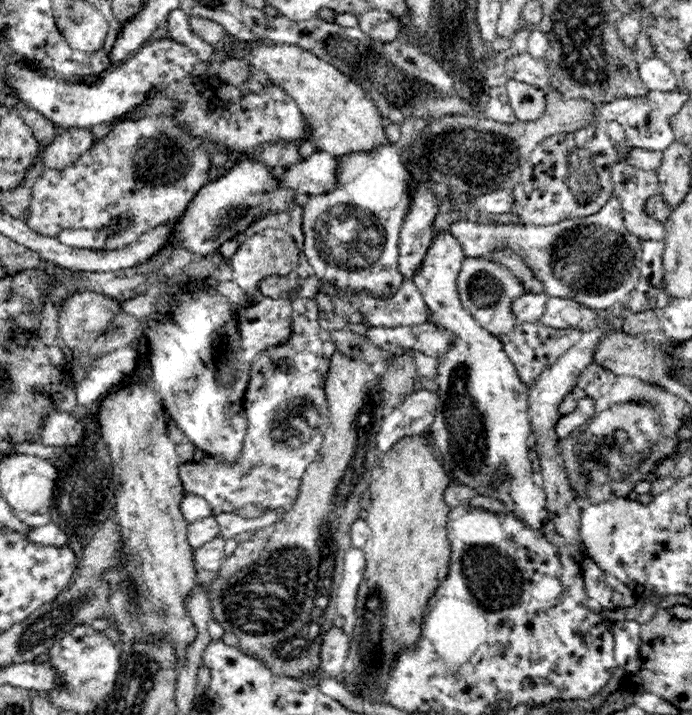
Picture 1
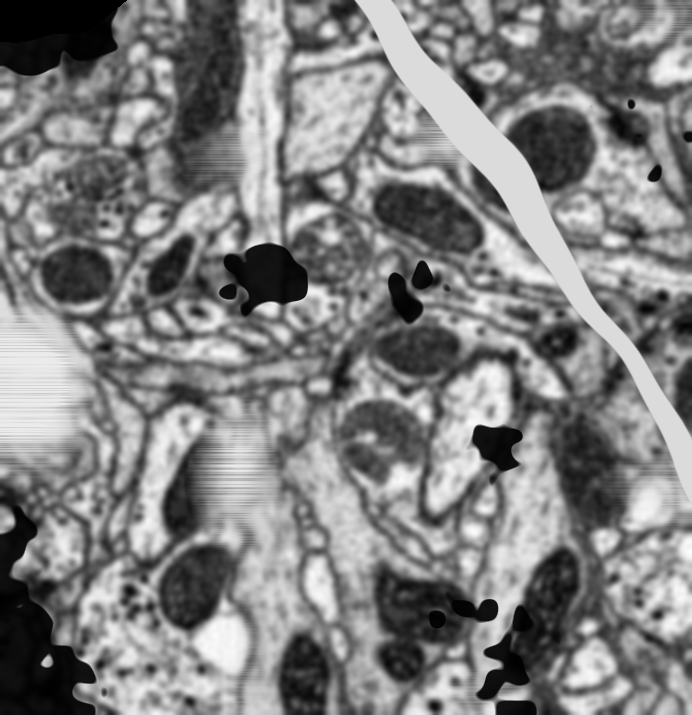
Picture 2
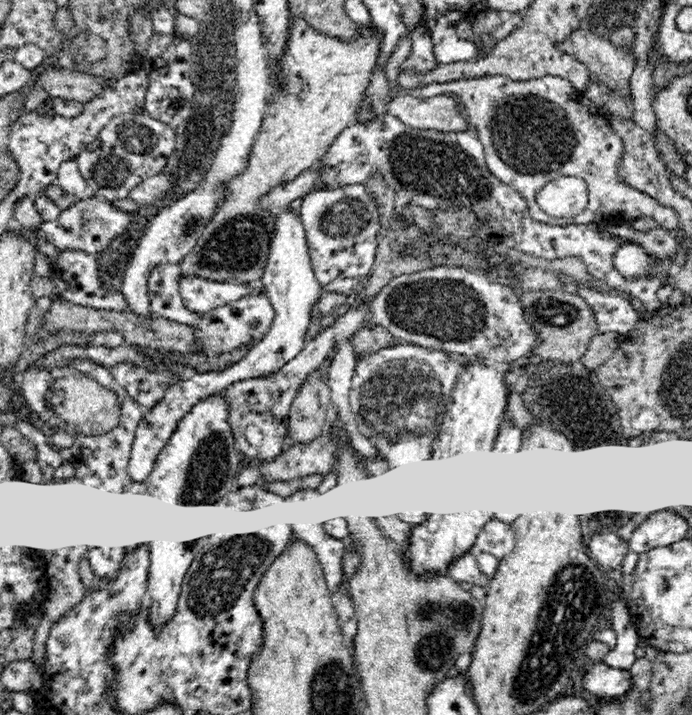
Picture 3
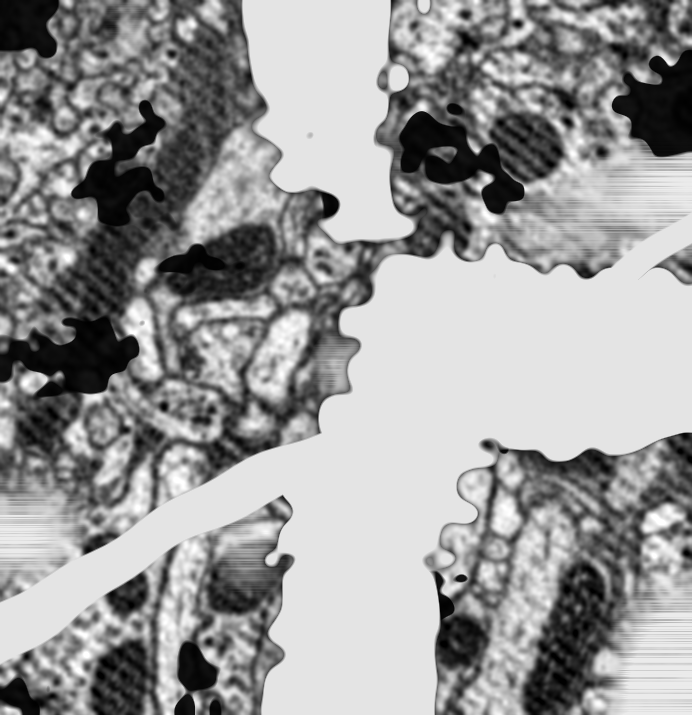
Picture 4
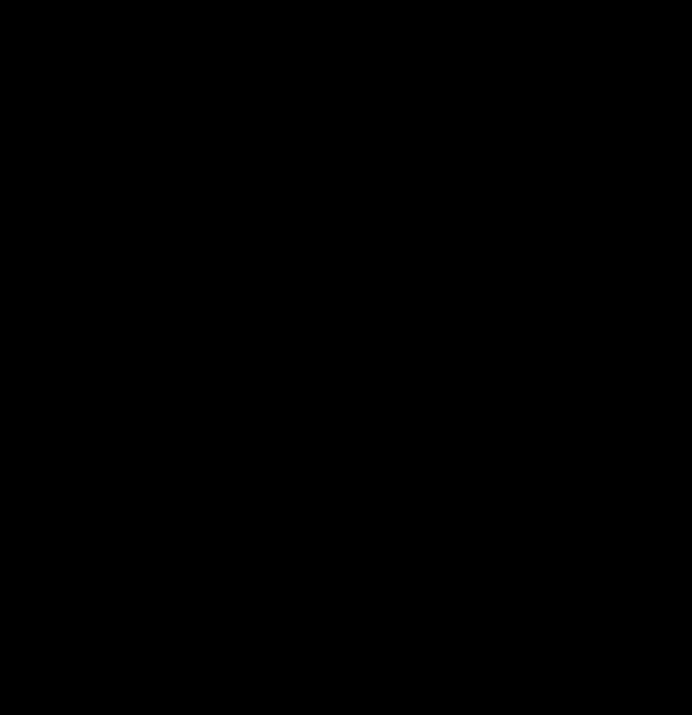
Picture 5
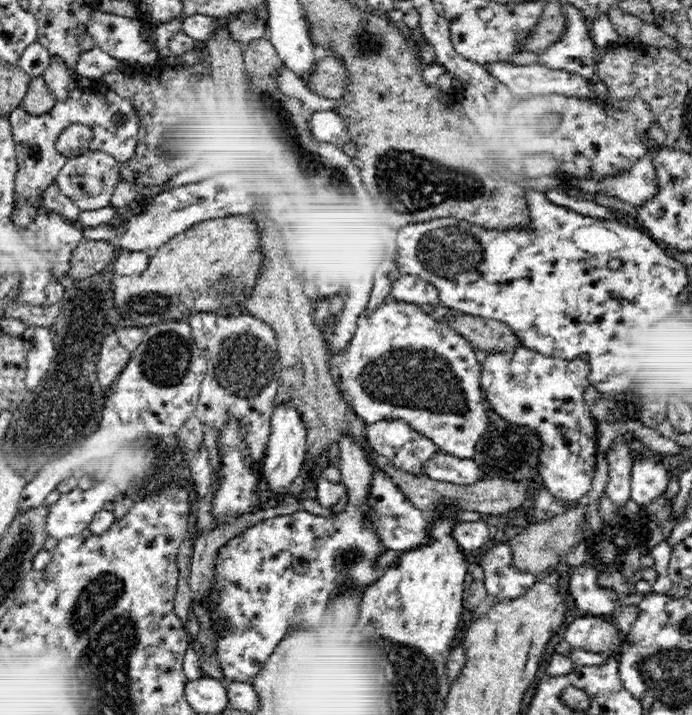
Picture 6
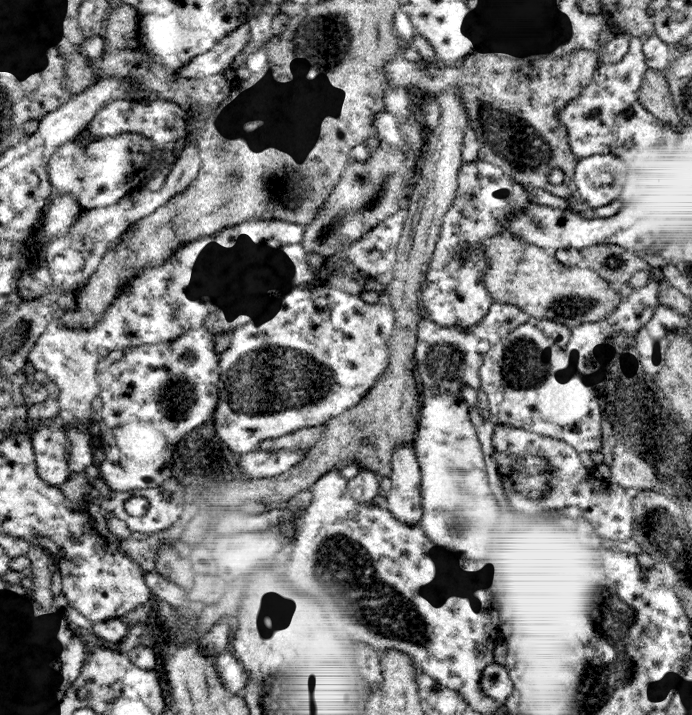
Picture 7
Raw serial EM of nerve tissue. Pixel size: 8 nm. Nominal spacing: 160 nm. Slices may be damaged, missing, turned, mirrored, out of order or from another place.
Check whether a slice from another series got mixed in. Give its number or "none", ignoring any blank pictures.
none

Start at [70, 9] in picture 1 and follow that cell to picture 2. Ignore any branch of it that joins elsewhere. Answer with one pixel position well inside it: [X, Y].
[627, 17]

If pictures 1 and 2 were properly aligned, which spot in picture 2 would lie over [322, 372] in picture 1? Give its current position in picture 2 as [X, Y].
[350, 386]

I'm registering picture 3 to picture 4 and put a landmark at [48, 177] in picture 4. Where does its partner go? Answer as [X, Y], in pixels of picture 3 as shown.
[59, 171]

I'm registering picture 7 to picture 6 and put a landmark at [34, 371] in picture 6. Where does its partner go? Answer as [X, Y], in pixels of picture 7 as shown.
[657, 371]

